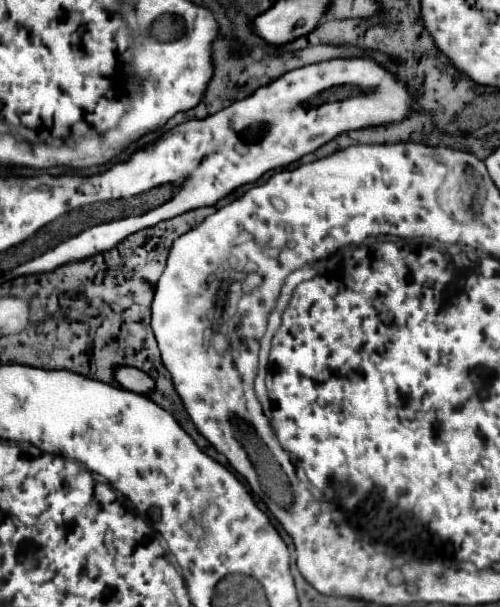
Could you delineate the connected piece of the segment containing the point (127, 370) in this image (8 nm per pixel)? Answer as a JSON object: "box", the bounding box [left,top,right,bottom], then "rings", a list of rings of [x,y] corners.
{"box":[115,367,155,395],"rings":[[[119,367],[115,371],[115,379],[121,387],[133,391],[133,393],[139,393],[139,395],[149,395],[153,389],[155,389],[155,381],[147,375],[147,373],[141,373],[139,369],[133,369],[133,367]]]}

